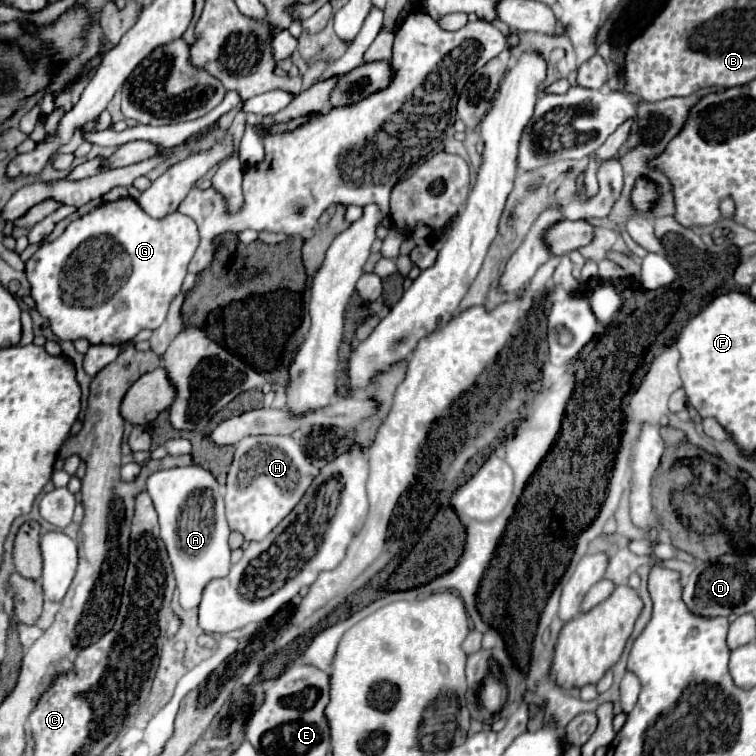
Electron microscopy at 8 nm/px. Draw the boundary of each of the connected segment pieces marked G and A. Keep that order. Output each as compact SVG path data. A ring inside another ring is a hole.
M124 197L118 201L110 201L110 203L102 203L100 207L96 207L94 211L74 219L68 223L68 227L64 229L64 233L50 241L50 243L42 243L40 249L26 261L26 275L28 281L32 285L32 299L36 301L36 309L40 311L42 317L46 317L52 325L52 331L62 339L62 341L76 341L76 339L88 339L92 345L98 343L106 343L106 345L122 345L132 341L142 329L158 329L166 317L166 311L170 307L170 301L180 293L182 289L182 281L188 273L188 263L192 259L192 255L196 253L198 247L198 229L194 219L188 219L188 215L182 215L178 211L174 211L172 215L166 215L164 219L154 219L150 215L146 215L142 211L142 207L132 199L132 197Z
M190 465L152 473L146 481L146 491L152 497L160 517L160 537L166 543L166 551L174 567L180 605L184 609L194 609L200 605L204 587L212 579L224 577L230 571L230 527L224 517L224 499L220 495L220 487L212 473L200 465Z

